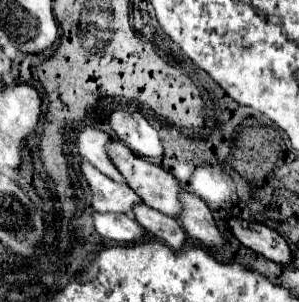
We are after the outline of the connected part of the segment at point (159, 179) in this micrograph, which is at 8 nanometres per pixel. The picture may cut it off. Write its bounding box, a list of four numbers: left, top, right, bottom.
[107,139,181,217]

